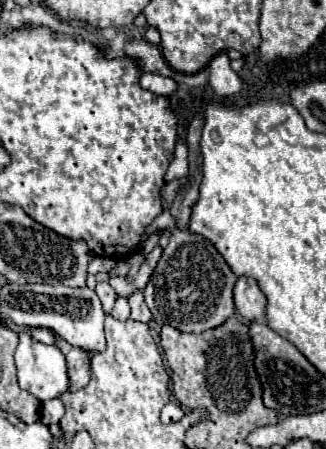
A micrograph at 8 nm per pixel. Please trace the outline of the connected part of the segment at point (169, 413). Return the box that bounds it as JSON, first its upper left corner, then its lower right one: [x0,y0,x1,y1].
[162,403,184,423]

